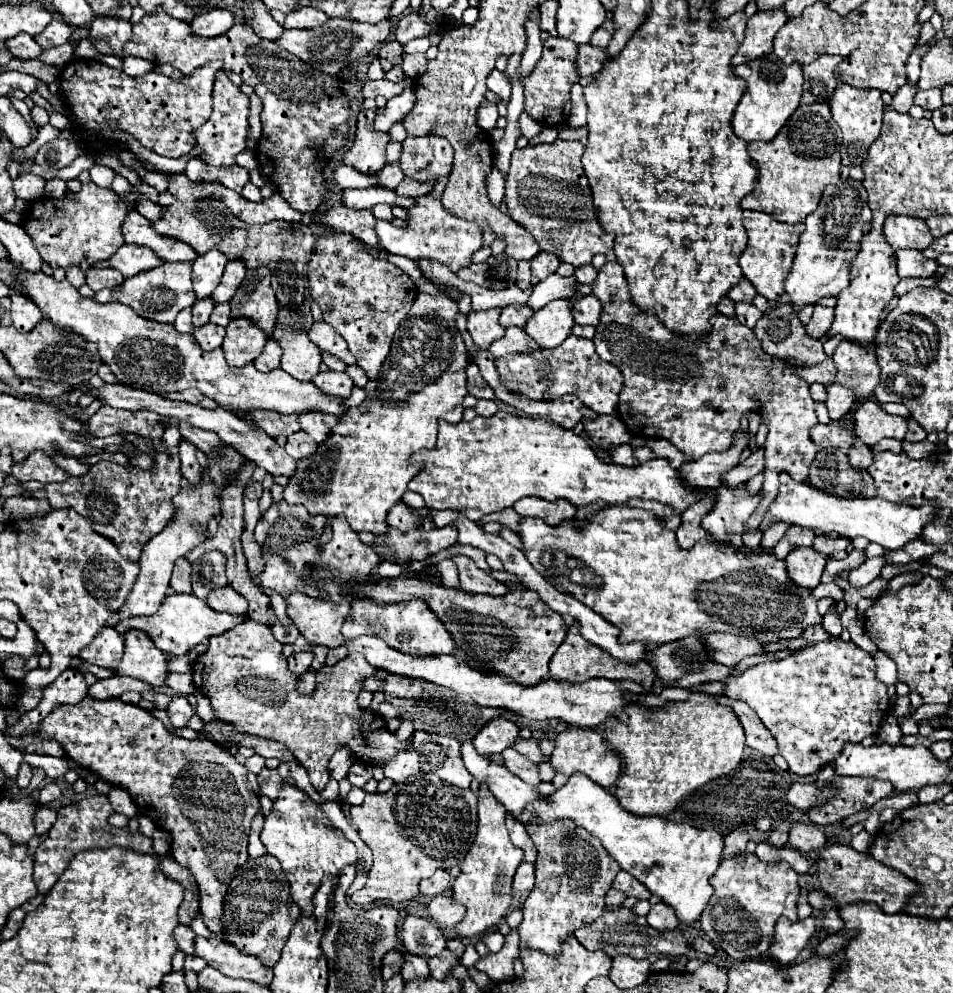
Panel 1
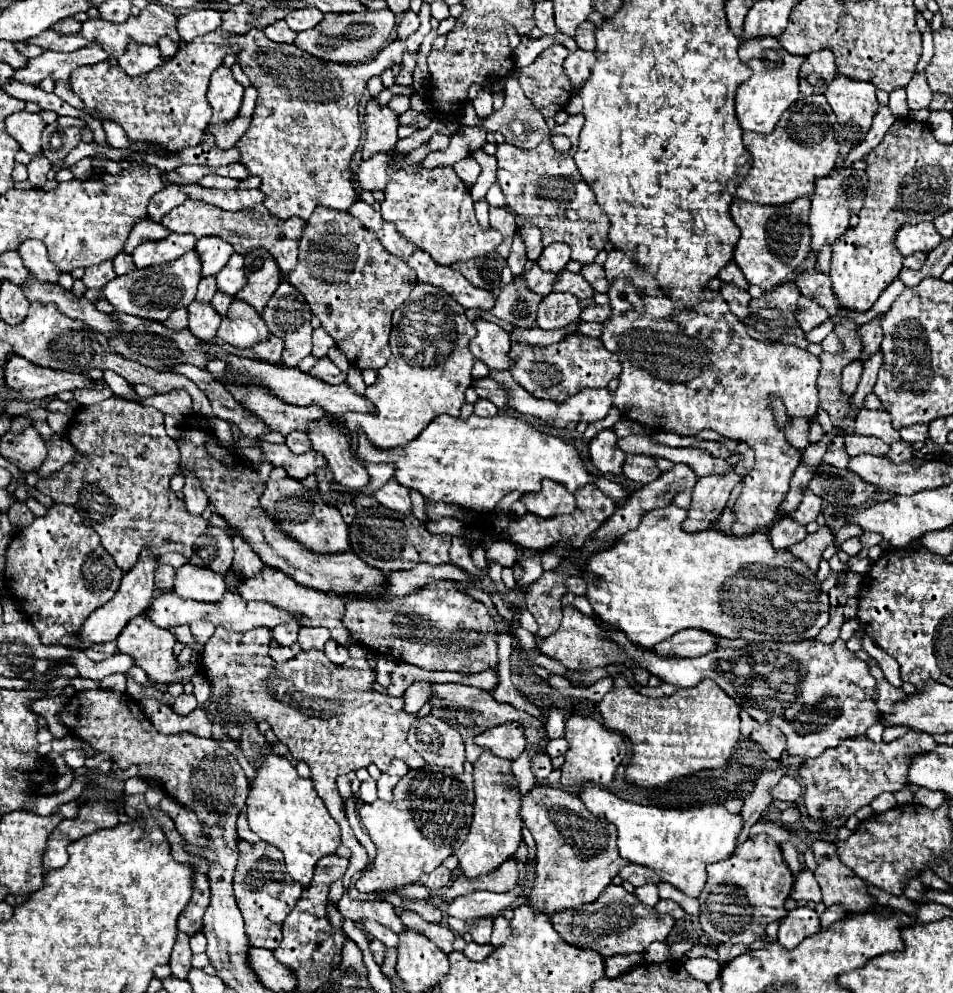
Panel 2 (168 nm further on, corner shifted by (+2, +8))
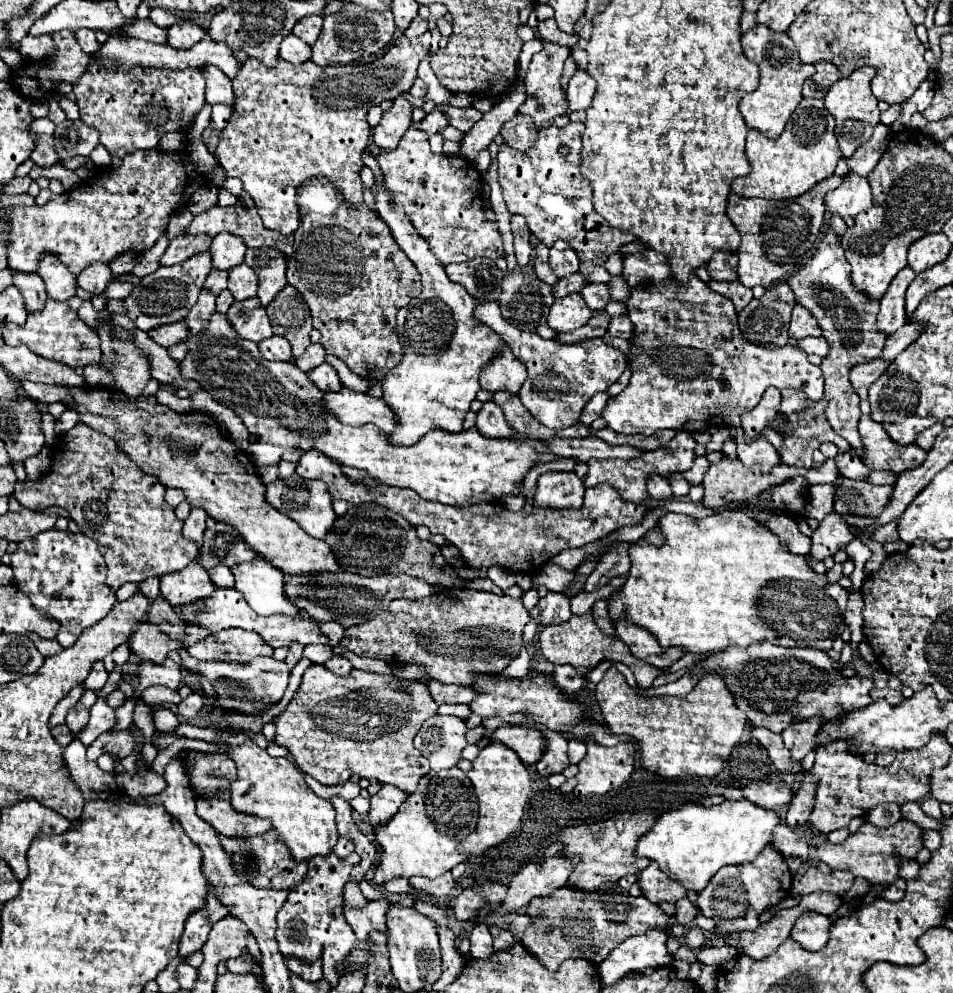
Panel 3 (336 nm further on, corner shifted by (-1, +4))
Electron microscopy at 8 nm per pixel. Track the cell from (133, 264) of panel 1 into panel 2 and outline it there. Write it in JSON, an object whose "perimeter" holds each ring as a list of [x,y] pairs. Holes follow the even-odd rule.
{"perimeter":[[[168,234],[164,240],[158,240],[158,242],[142,242],[134,250],[132,258],[136,268],[164,264],[194,250],[196,242],[198,240],[194,240],[192,234]]]}

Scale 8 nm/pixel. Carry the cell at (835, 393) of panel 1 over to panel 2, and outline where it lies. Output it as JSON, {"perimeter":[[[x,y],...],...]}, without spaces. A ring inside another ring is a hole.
{"perimeter":[[[850,362],[844,372],[842,372],[842,390],[846,396],[852,396],[854,390],[858,388],[858,382],[860,382],[860,376],[862,376],[862,362]]]}

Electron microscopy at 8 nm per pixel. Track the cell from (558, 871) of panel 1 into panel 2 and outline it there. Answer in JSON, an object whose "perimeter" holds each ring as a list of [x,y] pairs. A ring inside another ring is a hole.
{"perimeter":[[[536,786],[530,794],[522,796],[522,820],[536,840],[536,880],[528,902],[544,914],[560,912],[566,908],[580,908],[594,902],[598,894],[612,882],[612,878],[628,862],[620,858],[616,846],[616,826],[590,814],[582,800],[576,796]]]}

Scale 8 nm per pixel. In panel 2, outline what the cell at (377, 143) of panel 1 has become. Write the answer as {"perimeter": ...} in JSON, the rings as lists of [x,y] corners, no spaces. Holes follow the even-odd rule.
{"perimeter":[[[376,100],[366,104],[366,142],[362,150],[362,158],[370,158],[378,152],[388,152],[398,142],[398,122],[400,114],[396,114],[390,106],[382,106]]]}

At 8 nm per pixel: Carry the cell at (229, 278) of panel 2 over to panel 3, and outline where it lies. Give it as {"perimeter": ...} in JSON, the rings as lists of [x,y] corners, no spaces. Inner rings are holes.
{"perimeter":[[[243,262],[229,270],[229,292],[235,300],[247,300],[257,294],[257,276],[253,270]]]}

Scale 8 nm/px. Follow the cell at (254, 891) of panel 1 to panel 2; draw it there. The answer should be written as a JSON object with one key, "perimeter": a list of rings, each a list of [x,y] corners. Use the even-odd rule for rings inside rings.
{"perimeter":[[[246,840],[238,842],[238,866],[234,872],[234,894],[236,894],[238,908],[246,922],[246,934],[254,948],[274,950],[278,942],[282,940],[282,930],[280,930],[282,920],[286,918],[286,914],[290,914],[290,910],[298,902],[304,888],[298,886],[298,882],[294,882],[286,872],[280,876],[272,874],[272,868],[268,864],[280,864],[280,866],[284,864],[282,852],[276,846],[268,842],[258,842],[258,844],[250,844]]]}

